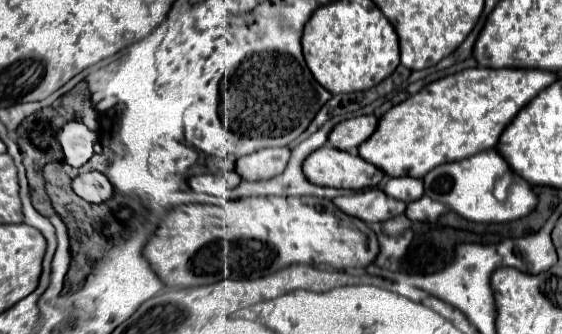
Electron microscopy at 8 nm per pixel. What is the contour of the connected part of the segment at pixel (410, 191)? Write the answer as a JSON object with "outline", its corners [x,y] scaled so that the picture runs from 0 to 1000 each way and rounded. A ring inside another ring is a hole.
{"outline":[[[706,530],[689,536],[681,548],[681,572],[717,608],[731,608],[753,590],[753,542],[749,536],[728,536],[728,530]]]}

